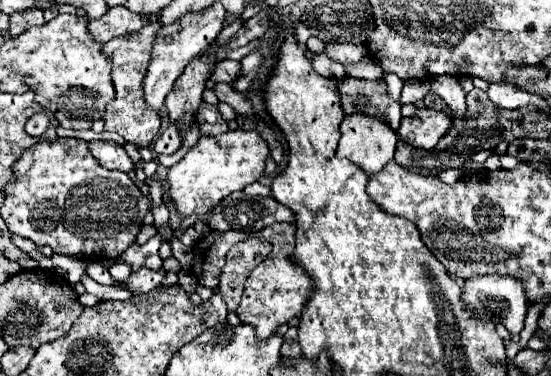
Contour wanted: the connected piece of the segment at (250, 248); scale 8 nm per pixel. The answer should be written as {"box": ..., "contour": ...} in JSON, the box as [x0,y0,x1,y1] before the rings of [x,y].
{"box":[217,236,273,312],"contour":[[[251,236],[243,242],[237,242],[229,250],[217,290],[221,292],[231,312],[237,312],[239,308],[247,276],[269,256],[271,250],[273,250],[271,242],[261,240],[259,236]]]}

